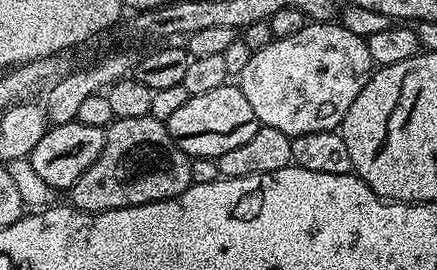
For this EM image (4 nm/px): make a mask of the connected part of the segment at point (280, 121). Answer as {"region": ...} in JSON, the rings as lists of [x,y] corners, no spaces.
{"region":[[[308,22],[302,30],[298,30],[298,34],[281,40],[273,38],[270,46],[252,53],[238,77],[238,87],[242,94],[246,94],[246,102],[250,102],[263,127],[282,130],[282,134],[294,137],[339,129],[340,123],[346,118],[346,110],[350,110],[354,98],[362,94],[362,86],[366,86],[373,71],[374,65],[365,37],[354,34],[340,22]]]}

